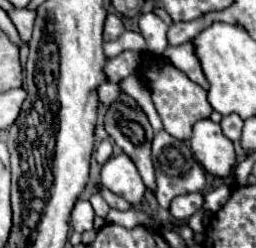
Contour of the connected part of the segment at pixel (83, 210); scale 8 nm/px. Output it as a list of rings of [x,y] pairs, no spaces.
[[[79,200],[73,208],[73,214],[71,214],[71,226],[75,232],[85,232],[85,230],[93,230],[93,220],[95,220],[95,214],[93,214],[93,208],[87,200]]]

